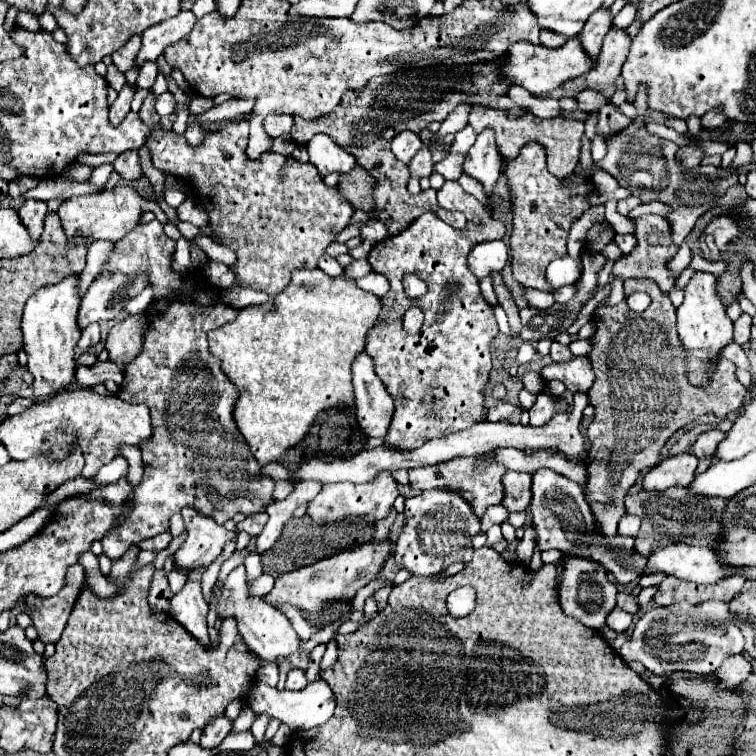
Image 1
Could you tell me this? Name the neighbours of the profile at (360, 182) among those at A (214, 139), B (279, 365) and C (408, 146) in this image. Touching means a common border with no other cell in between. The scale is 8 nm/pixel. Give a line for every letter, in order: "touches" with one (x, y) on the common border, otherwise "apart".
A: touches (345, 198)
B: apart
C: apart

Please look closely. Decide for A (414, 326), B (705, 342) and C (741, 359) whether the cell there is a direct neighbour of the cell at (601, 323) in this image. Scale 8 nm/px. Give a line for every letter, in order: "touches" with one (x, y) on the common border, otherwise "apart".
A: apart
B: touches (685, 357)
C: touches (730, 360)

